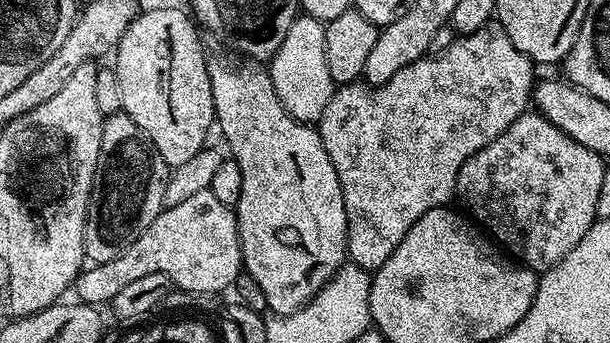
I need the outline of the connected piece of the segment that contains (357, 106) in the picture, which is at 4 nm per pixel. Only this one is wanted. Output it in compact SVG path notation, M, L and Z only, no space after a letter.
M489 23L483 25L478 31L457 36L455 39L457 41L450 42L441 53L433 52L431 55L422 56L414 63L402 67L402 71L398 71L398 75L394 75L394 79L386 83L375 87L369 87L364 83L339 86L333 92L330 103L326 103L326 111L322 111L318 128L322 143L326 147L326 155L330 155L330 163L334 163L334 171L338 171L338 183L342 187L342 199L346 207L346 223L348 224L347 260L351 264L369 271L382 267L382 263L386 263L386 259L394 255L394 247L402 243L406 231L410 231L410 227L414 227L414 223L418 223L418 219L422 219L426 211L447 206L451 202L448 200L453 200L458 171L462 171L462 163L466 163L466 159L482 151L482 147L498 139L498 135L502 135L502 131L506 131L506 127L510 127L510 123L514 123L514 119L521 117L529 108L534 88L534 76L532 77L534 63L526 55L522 55L522 51L518 51L514 43L510 43L501 25Z

